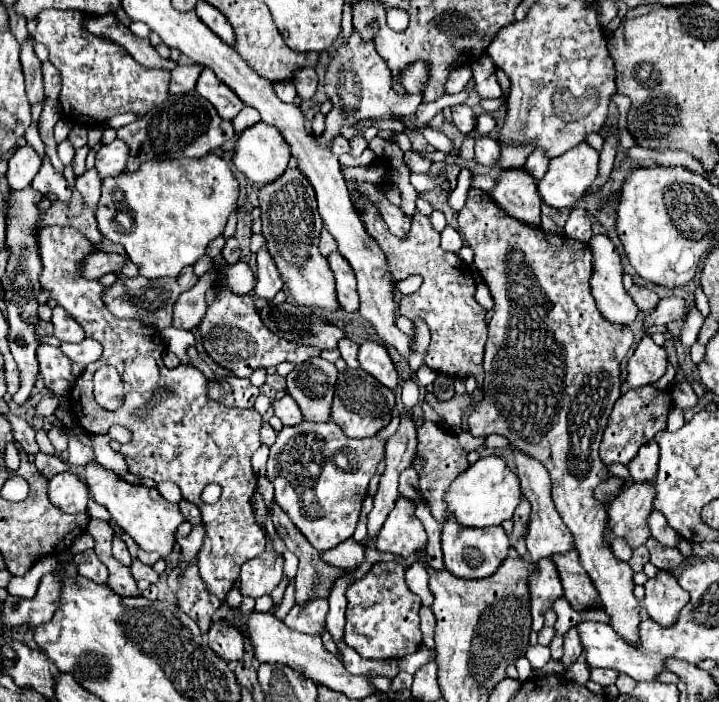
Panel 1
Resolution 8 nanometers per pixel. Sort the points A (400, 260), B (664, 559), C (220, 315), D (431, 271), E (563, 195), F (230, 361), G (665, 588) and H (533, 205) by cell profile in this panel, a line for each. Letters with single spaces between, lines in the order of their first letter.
A D
B
C F
E
G
H

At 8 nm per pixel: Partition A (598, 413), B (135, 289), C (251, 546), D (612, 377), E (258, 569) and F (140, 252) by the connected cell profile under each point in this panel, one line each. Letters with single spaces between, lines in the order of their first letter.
A D
B
C
E
F

